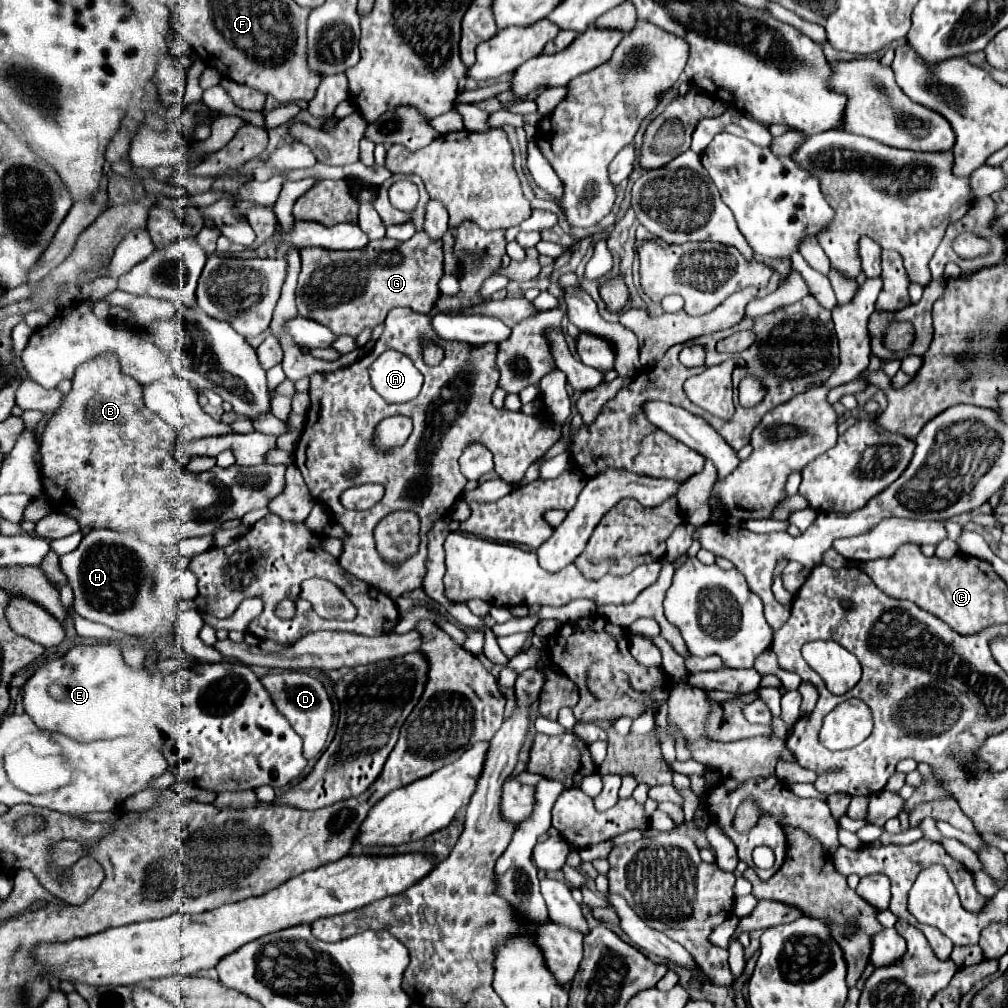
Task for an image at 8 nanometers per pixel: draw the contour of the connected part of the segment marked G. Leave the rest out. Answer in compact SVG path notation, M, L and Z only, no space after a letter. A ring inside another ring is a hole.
M416 232L410 240L398 242L380 238L368 242L360 250L324 250L302 248L302 272L296 286L298 314L326 328L334 334L358 336L366 326L384 322L392 308L410 308L414 312L430 312L438 302L438 282L444 276L442 244L430 242L426 232Z

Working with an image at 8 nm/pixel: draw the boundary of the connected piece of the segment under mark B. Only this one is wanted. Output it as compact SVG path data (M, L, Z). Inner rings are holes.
M112 354L82 364L72 382L72 390L44 428L40 478L52 508L72 516L80 528L136 532L152 546L172 546L184 538L214 534L226 520L264 508L282 492L284 464L214 466L192 476L174 456L176 430L146 408L142 386L120 372Z

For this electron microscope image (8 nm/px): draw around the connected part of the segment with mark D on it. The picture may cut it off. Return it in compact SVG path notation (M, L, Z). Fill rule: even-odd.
M298 670L270 672L270 674L262 676L260 682L270 692L272 702L278 708L278 712L286 714L294 732L304 740L304 758L310 760L310 758L318 756L326 744L328 732L332 728L332 718L334 718L332 702L330 702L330 696L328 696L324 684L318 678L312 678L306 672L298 672Z

